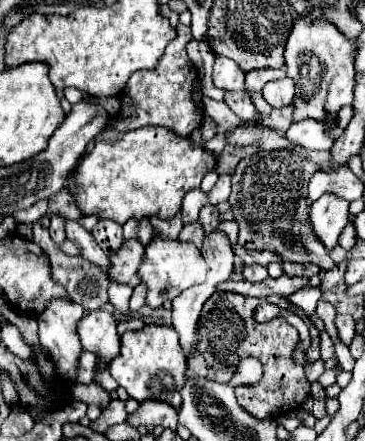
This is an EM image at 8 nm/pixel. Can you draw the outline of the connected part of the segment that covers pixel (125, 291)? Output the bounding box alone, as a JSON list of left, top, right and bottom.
[108,279,132,321]

